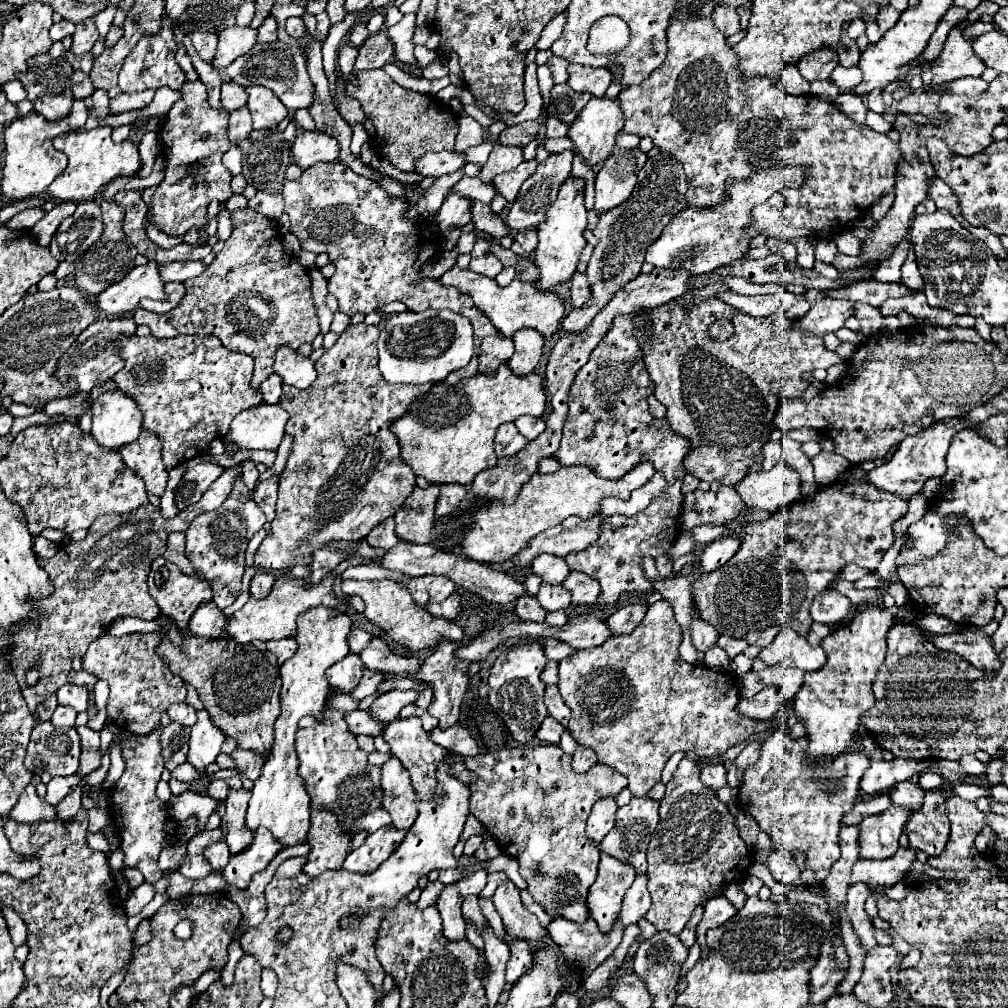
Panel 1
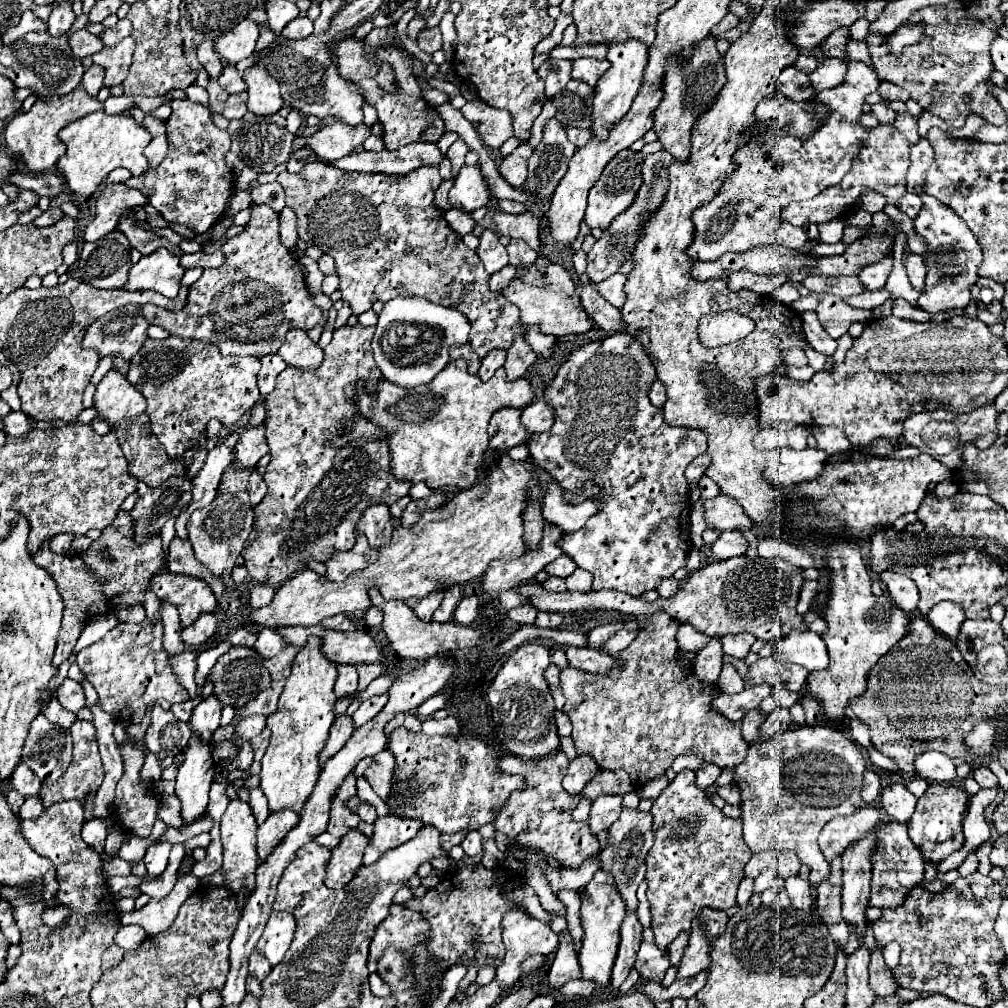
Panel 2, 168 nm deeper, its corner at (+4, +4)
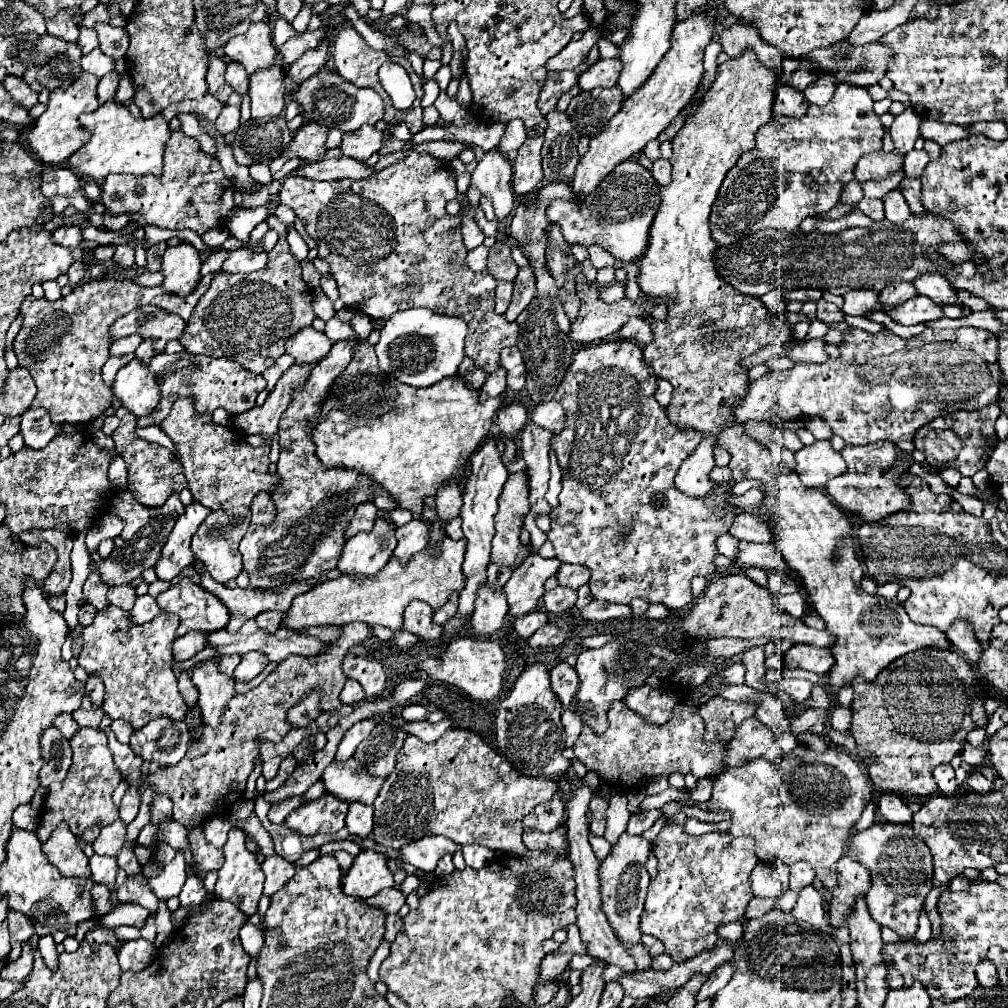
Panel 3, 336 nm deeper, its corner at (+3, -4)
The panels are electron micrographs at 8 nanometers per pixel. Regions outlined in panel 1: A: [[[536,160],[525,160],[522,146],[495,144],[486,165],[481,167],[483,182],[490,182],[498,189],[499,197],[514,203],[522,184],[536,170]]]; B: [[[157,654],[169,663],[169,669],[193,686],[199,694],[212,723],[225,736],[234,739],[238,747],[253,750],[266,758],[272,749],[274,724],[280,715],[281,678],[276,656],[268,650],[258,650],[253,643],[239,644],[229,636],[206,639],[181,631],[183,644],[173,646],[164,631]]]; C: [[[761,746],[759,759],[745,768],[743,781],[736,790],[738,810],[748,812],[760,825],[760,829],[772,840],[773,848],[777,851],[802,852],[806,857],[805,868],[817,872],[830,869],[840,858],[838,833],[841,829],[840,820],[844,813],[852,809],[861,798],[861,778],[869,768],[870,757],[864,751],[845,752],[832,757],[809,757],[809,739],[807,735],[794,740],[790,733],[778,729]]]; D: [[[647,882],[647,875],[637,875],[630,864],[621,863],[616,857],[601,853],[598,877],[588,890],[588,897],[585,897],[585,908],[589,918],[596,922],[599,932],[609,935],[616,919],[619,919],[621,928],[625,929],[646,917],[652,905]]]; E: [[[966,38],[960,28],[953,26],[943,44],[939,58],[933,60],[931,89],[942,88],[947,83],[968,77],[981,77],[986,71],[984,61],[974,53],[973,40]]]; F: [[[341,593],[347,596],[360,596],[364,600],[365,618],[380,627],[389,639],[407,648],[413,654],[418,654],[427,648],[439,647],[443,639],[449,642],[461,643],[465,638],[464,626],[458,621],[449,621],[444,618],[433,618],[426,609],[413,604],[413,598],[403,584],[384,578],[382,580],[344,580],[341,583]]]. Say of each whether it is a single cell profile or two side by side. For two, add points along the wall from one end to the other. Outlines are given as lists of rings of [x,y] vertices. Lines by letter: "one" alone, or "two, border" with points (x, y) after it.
A: two, border (525, 161), (522, 161), (508, 171), (497, 173), (490, 180)
B: one
C: one
D: two, border (636, 874), (625, 892), (616, 916), (617, 918)
E: one
F: one

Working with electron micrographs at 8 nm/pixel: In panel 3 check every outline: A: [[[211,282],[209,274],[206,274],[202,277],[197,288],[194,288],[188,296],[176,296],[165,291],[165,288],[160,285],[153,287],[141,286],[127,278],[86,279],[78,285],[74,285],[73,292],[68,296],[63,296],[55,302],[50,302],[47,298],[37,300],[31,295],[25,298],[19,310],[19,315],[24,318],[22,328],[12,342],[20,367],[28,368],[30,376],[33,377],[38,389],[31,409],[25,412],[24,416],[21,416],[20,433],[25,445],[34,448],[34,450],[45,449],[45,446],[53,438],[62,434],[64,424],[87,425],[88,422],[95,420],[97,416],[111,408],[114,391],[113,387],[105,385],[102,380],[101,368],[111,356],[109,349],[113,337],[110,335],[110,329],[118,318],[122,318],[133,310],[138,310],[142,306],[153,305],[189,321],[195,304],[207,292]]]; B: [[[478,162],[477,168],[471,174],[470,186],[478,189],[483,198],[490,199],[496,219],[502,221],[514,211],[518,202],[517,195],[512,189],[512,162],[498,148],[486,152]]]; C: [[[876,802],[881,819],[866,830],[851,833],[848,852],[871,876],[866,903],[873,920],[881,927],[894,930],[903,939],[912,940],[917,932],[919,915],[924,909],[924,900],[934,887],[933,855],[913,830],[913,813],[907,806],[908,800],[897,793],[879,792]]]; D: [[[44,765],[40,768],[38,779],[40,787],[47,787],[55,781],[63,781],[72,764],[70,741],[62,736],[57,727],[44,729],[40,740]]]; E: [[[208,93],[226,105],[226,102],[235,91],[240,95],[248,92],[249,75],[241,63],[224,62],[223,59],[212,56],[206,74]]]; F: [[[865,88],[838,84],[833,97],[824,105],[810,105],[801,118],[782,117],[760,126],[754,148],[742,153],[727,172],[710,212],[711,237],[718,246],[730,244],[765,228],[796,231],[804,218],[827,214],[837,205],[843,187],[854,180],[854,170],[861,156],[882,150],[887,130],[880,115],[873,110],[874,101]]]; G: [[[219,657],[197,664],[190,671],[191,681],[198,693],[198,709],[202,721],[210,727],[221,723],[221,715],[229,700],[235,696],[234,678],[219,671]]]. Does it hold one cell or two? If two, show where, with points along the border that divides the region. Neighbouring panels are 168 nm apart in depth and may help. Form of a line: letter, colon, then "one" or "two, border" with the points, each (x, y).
A: two, border (31, 407), (42, 407), (54, 423), (62, 425)
B: one
C: two, border (880, 819), (895, 823), (911, 823)
D: one
E: two, border (226, 63), (223, 77), (234, 90)
F: one
G: one

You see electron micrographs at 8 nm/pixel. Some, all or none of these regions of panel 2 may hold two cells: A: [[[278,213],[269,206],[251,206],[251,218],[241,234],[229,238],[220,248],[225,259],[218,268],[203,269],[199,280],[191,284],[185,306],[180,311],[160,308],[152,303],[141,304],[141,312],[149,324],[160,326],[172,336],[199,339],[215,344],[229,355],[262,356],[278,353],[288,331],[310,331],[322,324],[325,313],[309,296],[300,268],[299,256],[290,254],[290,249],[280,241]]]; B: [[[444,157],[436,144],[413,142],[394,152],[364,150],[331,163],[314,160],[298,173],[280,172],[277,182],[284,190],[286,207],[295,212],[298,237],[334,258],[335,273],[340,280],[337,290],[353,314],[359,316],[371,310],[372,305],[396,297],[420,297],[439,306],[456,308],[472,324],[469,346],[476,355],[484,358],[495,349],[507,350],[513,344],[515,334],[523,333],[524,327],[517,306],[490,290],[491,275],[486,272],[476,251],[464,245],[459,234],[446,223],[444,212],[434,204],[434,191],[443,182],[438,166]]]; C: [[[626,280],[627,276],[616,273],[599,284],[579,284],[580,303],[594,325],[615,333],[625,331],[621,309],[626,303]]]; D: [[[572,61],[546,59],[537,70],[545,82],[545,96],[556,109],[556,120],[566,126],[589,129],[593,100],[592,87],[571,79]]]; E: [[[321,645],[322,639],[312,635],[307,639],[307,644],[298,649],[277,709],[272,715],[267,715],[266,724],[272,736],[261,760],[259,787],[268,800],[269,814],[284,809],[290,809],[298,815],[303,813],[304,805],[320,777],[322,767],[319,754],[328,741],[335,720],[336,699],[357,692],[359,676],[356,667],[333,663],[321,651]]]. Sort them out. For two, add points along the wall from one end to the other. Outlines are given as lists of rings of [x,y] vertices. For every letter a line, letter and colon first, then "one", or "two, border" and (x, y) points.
A: one
B: two, border (330, 163), (350, 171), (397, 175), (417, 167), (437, 167)
C: two, border (595, 284), (597, 291), (607, 301), (620, 309)
D: two, border (571, 79), (560, 90), (548, 100)
E: two, border (337, 665), (337, 675), (333, 685), (333, 693), (337, 697)

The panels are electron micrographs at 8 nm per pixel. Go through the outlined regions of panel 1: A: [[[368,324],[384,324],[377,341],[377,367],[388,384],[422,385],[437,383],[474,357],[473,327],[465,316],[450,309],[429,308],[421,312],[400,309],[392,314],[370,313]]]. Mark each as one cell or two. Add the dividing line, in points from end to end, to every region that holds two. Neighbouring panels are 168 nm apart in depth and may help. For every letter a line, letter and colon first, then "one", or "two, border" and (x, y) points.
A: one

